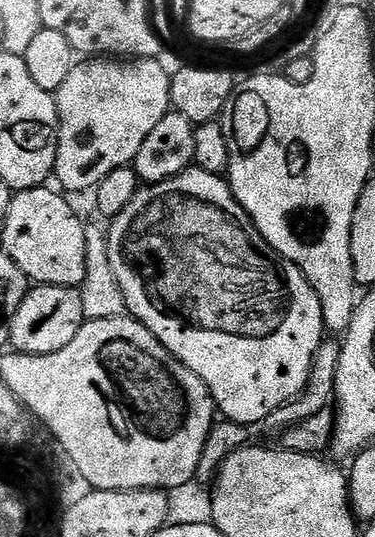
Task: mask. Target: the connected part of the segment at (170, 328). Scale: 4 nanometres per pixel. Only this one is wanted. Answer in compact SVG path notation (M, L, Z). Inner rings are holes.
M192 165L177 177L144 186L133 197L133 201L129 201L128 207L117 218L110 220L107 244L109 265L113 265L113 277L117 277L117 285L125 297L127 315L145 325L145 329L149 329L149 333L153 333L153 337L157 337L157 341L161 341L161 345L169 349L174 359L181 361L185 369L193 369L193 373L197 373L197 377L205 381L209 393L215 399L218 414L224 420L244 425L261 425L267 420L269 413L281 409L303 394L317 349L325 342L321 301L301 269L297 269L297 265L293 265L288 259L282 259L267 244L265 237L261 237L249 213L245 213L245 209L236 201L231 184L224 176L205 173Z

